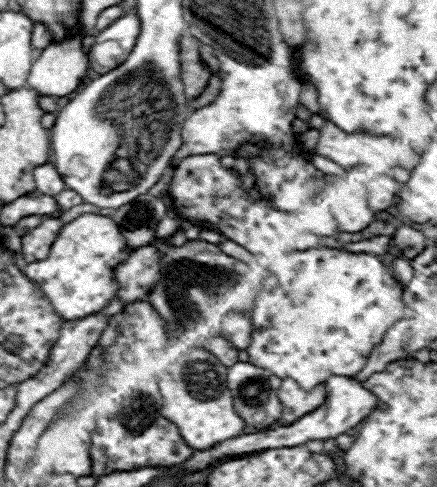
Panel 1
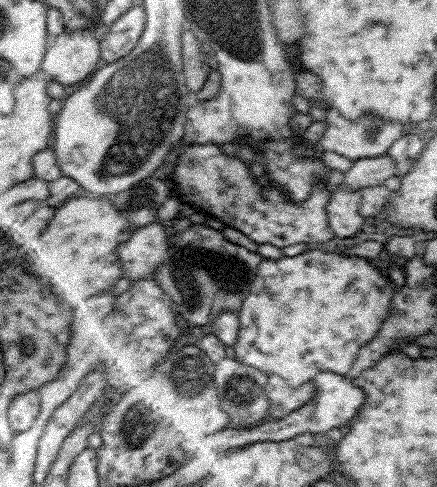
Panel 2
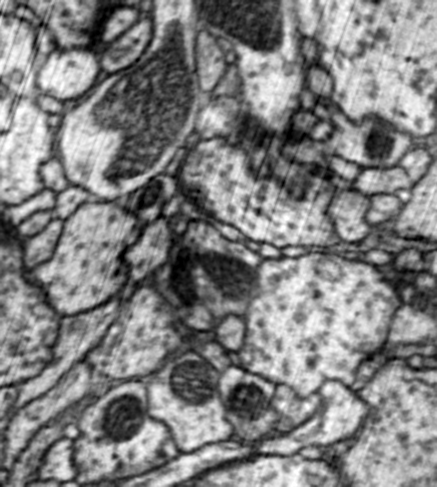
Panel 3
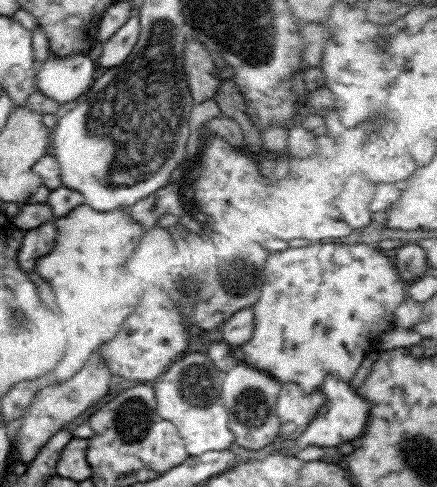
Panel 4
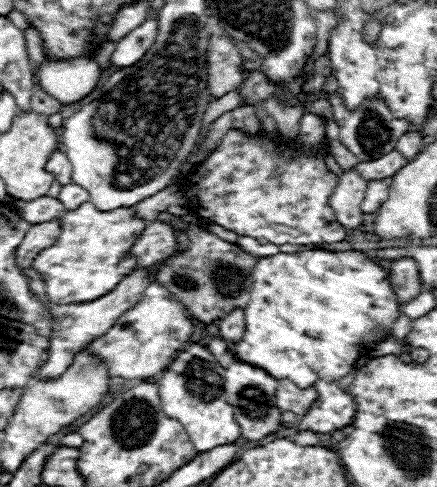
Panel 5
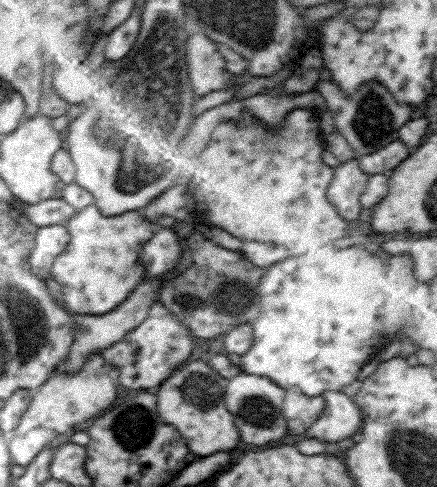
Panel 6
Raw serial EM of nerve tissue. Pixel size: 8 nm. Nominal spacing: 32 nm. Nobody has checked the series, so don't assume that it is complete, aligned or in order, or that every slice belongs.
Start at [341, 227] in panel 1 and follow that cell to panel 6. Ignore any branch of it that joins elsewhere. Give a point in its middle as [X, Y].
[349, 182]

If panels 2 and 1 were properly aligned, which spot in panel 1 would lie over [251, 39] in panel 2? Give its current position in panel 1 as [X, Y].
[261, 44]

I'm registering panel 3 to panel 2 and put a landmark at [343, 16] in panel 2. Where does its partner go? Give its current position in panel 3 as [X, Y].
[349, 21]

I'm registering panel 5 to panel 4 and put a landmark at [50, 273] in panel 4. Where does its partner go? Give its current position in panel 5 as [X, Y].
[45, 265]

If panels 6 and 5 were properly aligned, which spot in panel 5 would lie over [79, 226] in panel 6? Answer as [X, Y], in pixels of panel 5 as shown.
[71, 221]

